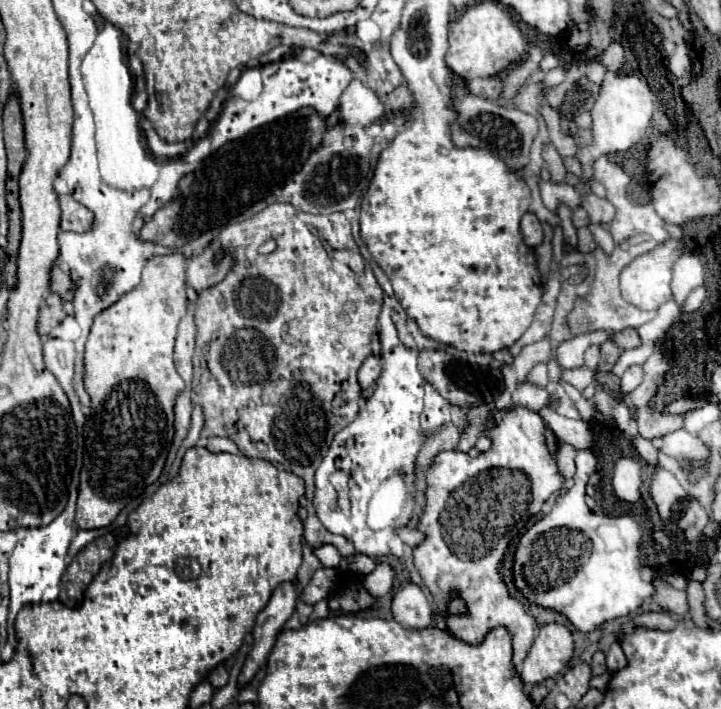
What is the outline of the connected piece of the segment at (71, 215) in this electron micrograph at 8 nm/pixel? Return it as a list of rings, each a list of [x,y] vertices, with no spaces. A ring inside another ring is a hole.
[[[61,195],[61,229],[65,231],[75,231],[75,233],[85,233],[93,227],[93,213],[81,205],[79,201],[75,201],[71,195]]]

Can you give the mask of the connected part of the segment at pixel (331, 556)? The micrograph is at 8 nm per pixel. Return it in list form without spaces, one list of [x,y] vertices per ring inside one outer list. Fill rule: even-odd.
[[[323,545],[323,547],[315,549],[315,555],[319,557],[323,567],[339,567],[341,555],[339,555],[339,551],[333,545]]]

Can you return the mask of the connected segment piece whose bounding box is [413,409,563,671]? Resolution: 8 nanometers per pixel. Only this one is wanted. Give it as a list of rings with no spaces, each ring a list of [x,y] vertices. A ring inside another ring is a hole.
[[[519,409],[515,421],[511,423],[509,411],[501,411],[501,413],[495,413],[495,421],[497,421],[497,427],[489,429],[493,447],[487,453],[481,453],[479,457],[471,459],[471,457],[465,457],[465,453],[461,453],[461,451],[443,451],[435,457],[433,465],[427,471],[427,491],[425,491],[427,503],[425,503],[425,511],[419,519],[419,529],[427,535],[427,539],[413,551],[413,557],[415,557],[415,567],[417,567],[419,575],[423,577],[425,587],[429,589],[429,593],[435,599],[439,615],[447,623],[447,631],[453,637],[457,637],[469,645],[477,645],[495,627],[509,629],[509,633],[513,635],[513,667],[519,671],[521,663],[533,643],[537,623],[519,601],[509,597],[509,591],[501,577],[499,563],[501,563],[501,557],[505,555],[509,541],[519,535],[521,525],[525,525],[525,521],[529,519],[529,513],[531,515],[539,513],[541,505],[547,501],[547,497],[563,487],[563,477],[557,469],[557,459],[555,459],[559,443],[553,437],[553,433],[545,427],[543,419],[537,413]],[[515,471],[523,471],[529,477],[531,485],[529,487],[509,487],[507,475],[511,475]],[[453,591],[457,591],[459,599],[463,599],[465,607],[467,607],[467,611],[463,615],[459,615],[459,619],[453,619],[453,613],[449,613],[449,601],[453,599]]]

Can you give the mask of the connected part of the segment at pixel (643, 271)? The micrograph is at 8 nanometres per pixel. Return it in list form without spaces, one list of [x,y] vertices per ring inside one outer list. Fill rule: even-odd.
[[[667,239],[665,243],[661,243],[659,247],[655,247],[653,251],[649,251],[647,255],[641,255],[637,257],[635,261],[631,261],[627,267],[623,267],[621,275],[619,275],[619,283],[621,283],[621,295],[627,303],[639,307],[639,309],[647,309],[647,311],[657,311],[661,303],[665,303],[669,297],[671,297],[671,289],[669,289],[669,283],[671,283],[671,269],[673,269],[673,263],[675,259],[679,257],[679,251],[675,247],[675,243],[681,243],[681,241],[675,241],[675,239]]]

